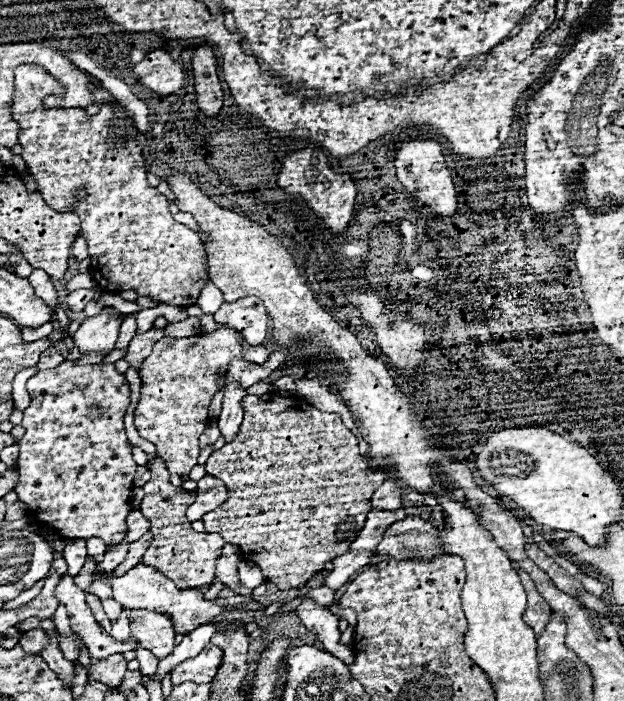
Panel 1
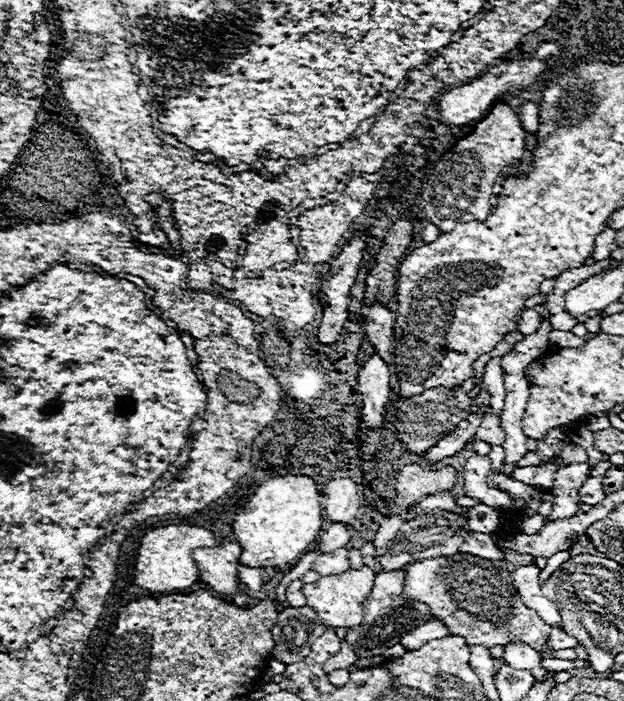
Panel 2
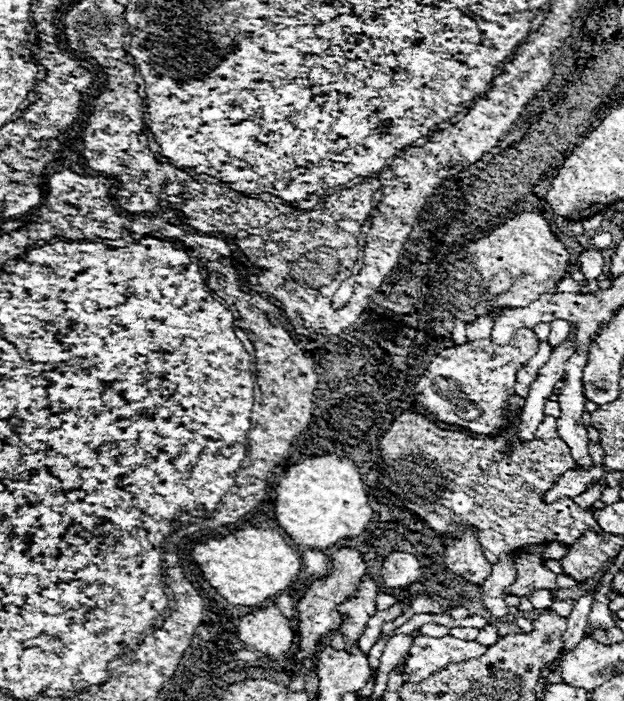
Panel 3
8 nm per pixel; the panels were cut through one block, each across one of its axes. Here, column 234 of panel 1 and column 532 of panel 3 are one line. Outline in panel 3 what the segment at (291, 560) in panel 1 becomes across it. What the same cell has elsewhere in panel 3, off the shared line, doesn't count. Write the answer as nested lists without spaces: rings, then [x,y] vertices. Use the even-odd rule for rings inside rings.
[[[516,408],[508,414],[508,424],[496,436],[474,436],[466,430],[444,430],[438,428],[436,420],[416,410],[404,410],[384,434],[380,444],[382,454],[382,482],[390,492],[394,492],[402,504],[418,514],[434,532],[448,538],[456,532],[456,528],[474,526],[476,538],[484,548],[484,556],[490,564],[498,562],[500,554],[516,554],[520,548],[528,544],[550,544],[562,542],[572,546],[584,532],[600,530],[594,520],[592,510],[580,508],[572,498],[560,498],[552,504],[544,502],[544,494],[556,484],[556,480],[576,466],[570,448],[558,435],[556,422],[558,418],[545,416],[538,426],[534,438],[530,442],[520,442],[516,436],[520,424],[522,408]]]

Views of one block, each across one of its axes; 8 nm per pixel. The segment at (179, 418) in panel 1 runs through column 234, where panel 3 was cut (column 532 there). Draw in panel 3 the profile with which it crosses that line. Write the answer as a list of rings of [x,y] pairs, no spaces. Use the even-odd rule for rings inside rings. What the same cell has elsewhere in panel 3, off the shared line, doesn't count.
[[[522,328],[506,346],[496,346],[486,338],[444,348],[416,382],[416,402],[440,422],[462,426],[478,436],[496,434],[504,426],[504,408],[514,394],[516,372],[528,364],[536,350],[538,340],[530,328]]]

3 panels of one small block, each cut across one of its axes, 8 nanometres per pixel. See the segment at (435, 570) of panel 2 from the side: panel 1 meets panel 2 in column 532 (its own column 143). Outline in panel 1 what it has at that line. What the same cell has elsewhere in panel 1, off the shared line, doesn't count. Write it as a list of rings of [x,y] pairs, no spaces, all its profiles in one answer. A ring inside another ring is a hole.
[[[124,608],[124,612],[130,618],[132,636],[140,640],[142,648],[150,650],[158,660],[166,658],[174,650],[174,626],[168,616],[150,610]]]

